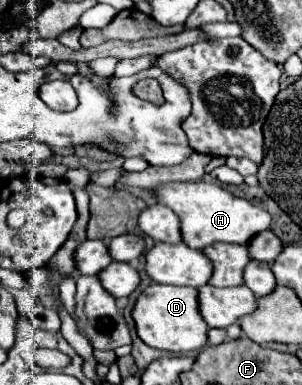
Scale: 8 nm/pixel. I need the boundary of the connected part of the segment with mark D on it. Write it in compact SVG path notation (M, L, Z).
M148 285L136 301L132 311L136 321L138 337L156 349L166 349L174 353L188 353L202 349L208 341L208 325L198 311L198 291L194 287L174 287L174 285Z

